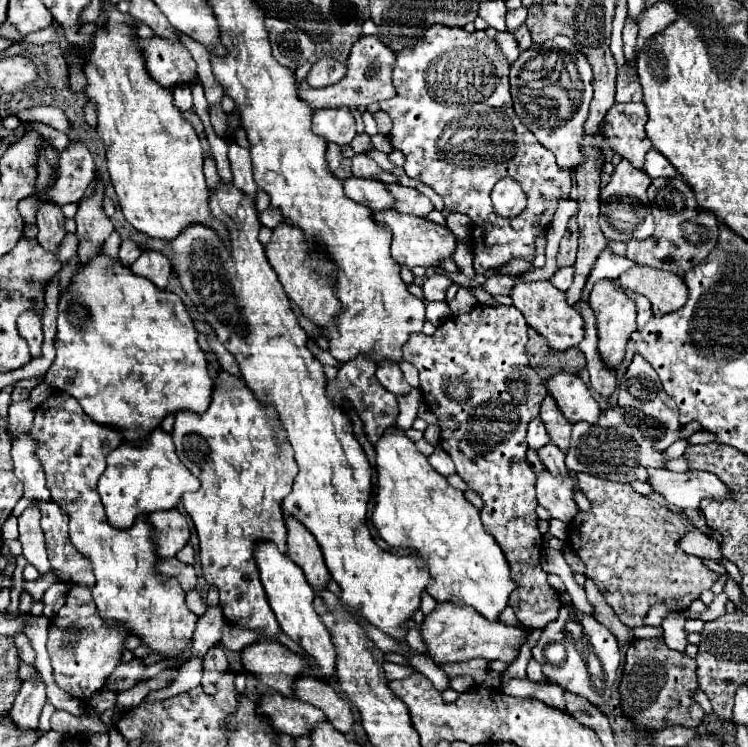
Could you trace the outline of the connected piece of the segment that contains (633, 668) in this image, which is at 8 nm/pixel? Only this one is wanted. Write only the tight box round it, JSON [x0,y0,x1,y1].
[620,636,704,730]

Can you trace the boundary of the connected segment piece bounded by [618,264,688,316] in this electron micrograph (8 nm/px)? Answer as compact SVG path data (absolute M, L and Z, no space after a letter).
M636 264L626 270L618 282L626 292L636 292L652 302L654 316L664 316L678 310L688 300L688 288L678 274L656 270L652 266Z

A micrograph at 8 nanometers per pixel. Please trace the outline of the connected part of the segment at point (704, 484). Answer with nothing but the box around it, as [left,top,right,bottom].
[650,468,732,510]

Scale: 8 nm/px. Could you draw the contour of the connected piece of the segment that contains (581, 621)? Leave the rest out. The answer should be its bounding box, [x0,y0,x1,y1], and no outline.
[532,606,620,706]

